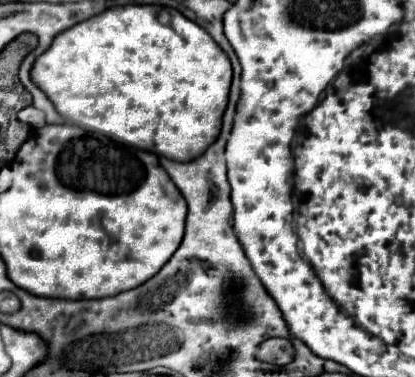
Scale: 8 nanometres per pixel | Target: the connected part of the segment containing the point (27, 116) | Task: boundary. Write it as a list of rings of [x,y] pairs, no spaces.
[[[33,106],[23,108],[23,110],[17,114],[17,118],[19,118],[21,122],[29,124],[31,128],[43,128],[43,126],[45,126],[45,114],[43,114],[41,110],[33,108]]]

